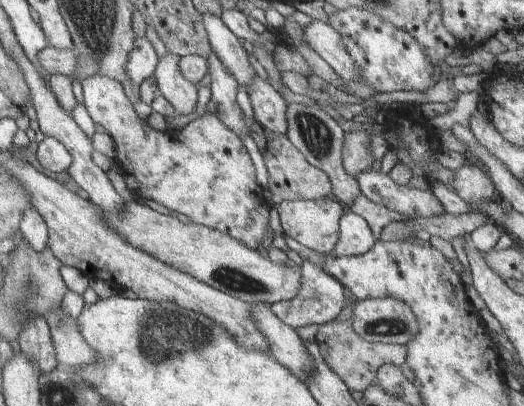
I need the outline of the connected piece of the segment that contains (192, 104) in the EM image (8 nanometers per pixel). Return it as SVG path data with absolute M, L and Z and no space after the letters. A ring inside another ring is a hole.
M168 52L161 60L158 60L154 72L155 79L161 95L175 108L175 112L191 116L197 110L198 86L189 82L187 78L183 78L179 68L179 58L177 54Z

